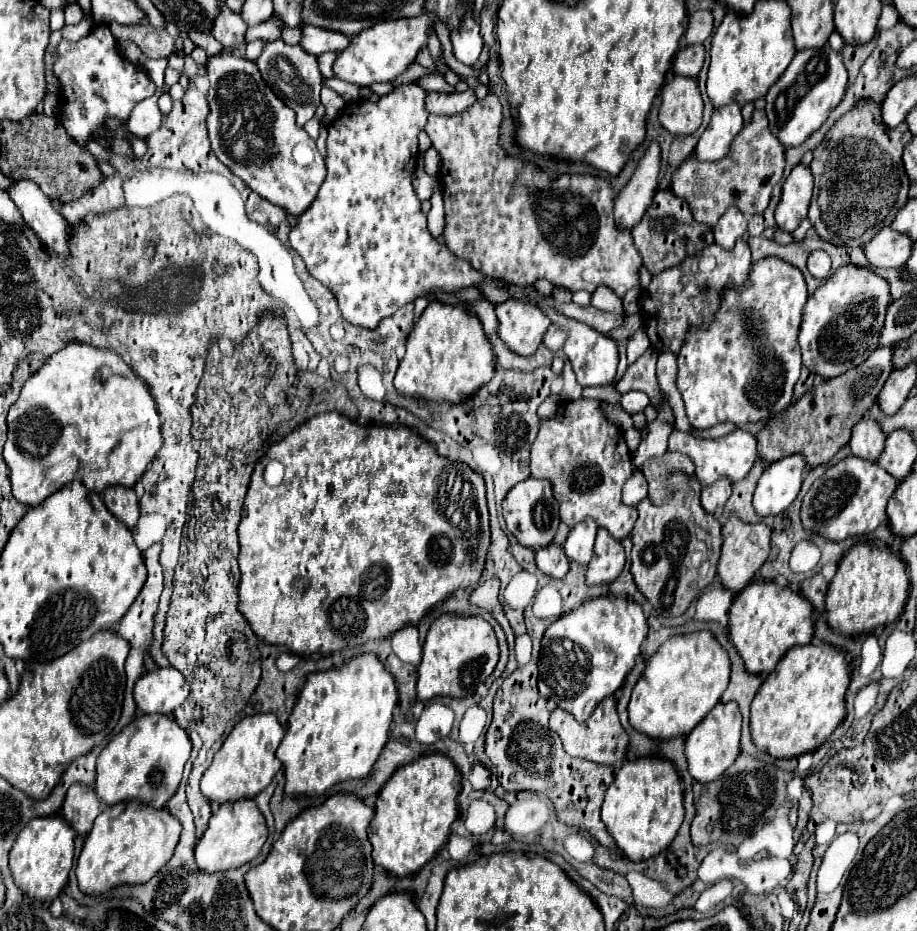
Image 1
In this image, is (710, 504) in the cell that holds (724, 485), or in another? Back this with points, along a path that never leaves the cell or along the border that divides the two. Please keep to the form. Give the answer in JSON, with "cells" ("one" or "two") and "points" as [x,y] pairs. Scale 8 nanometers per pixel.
{"cells":"one","points":[[716,495]]}

